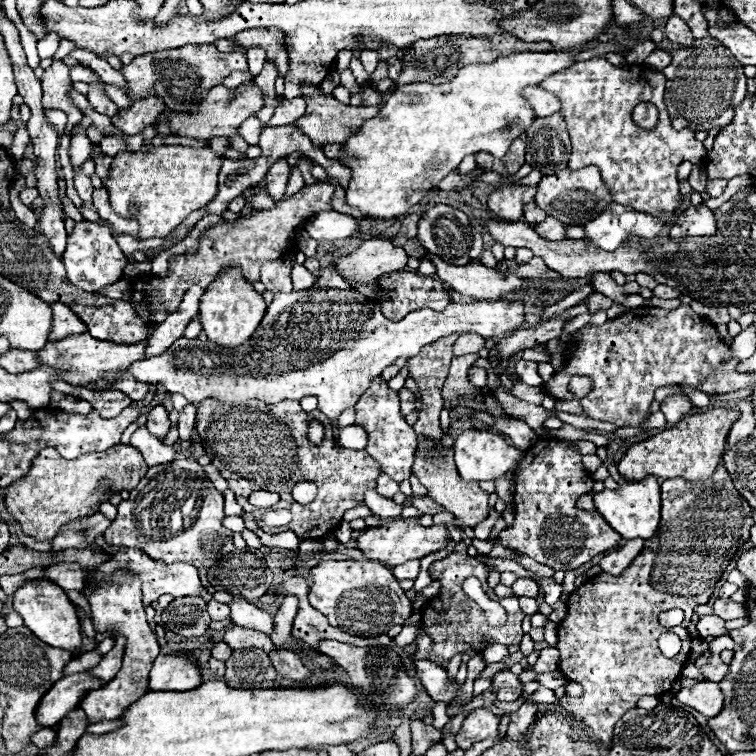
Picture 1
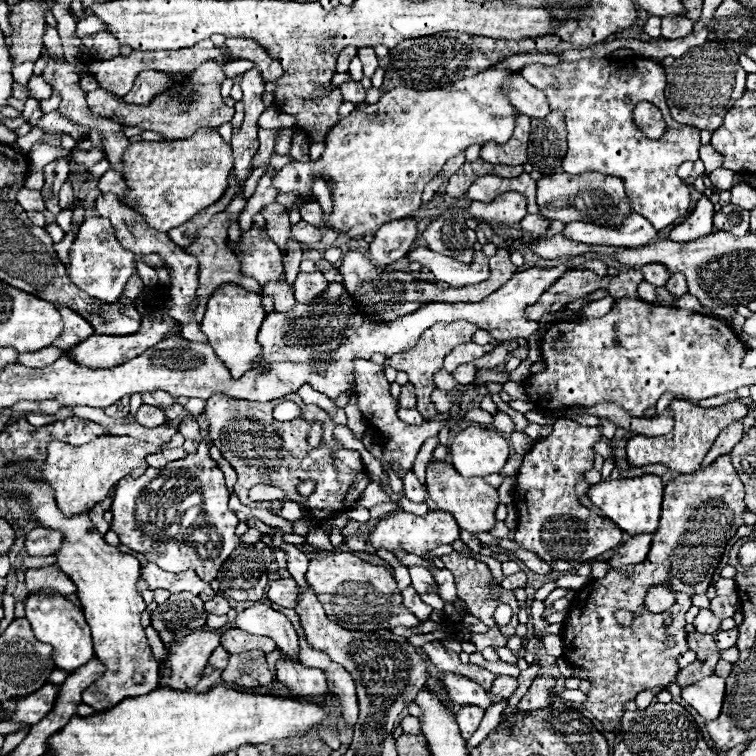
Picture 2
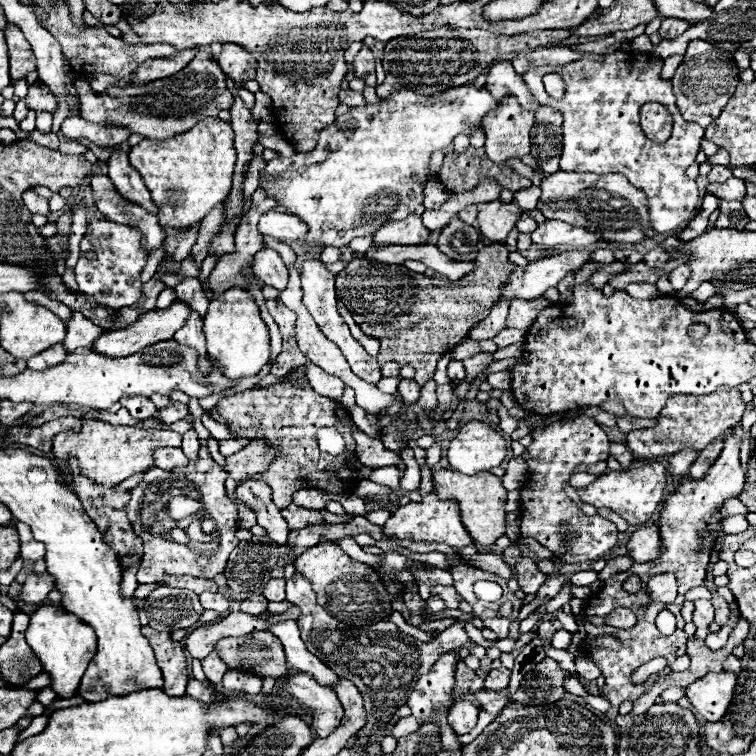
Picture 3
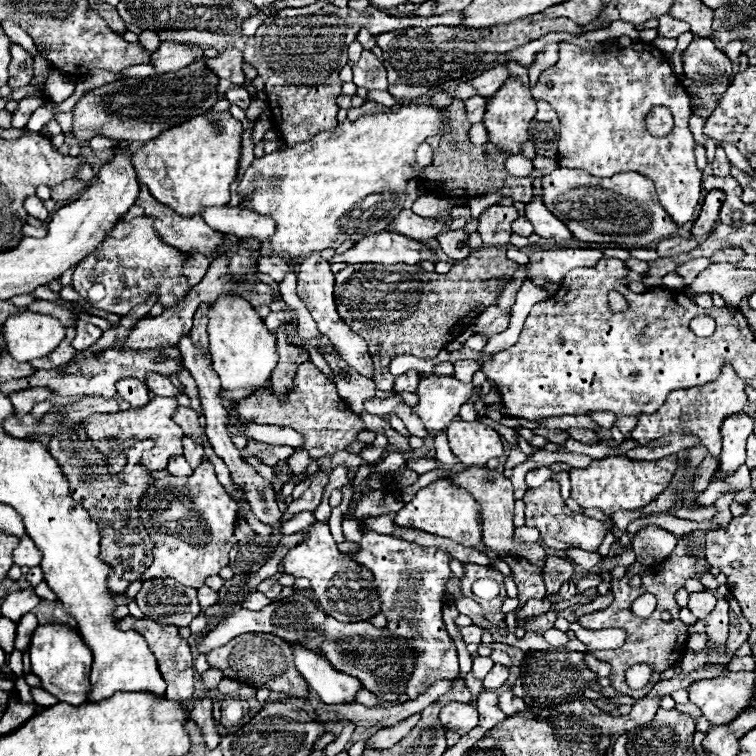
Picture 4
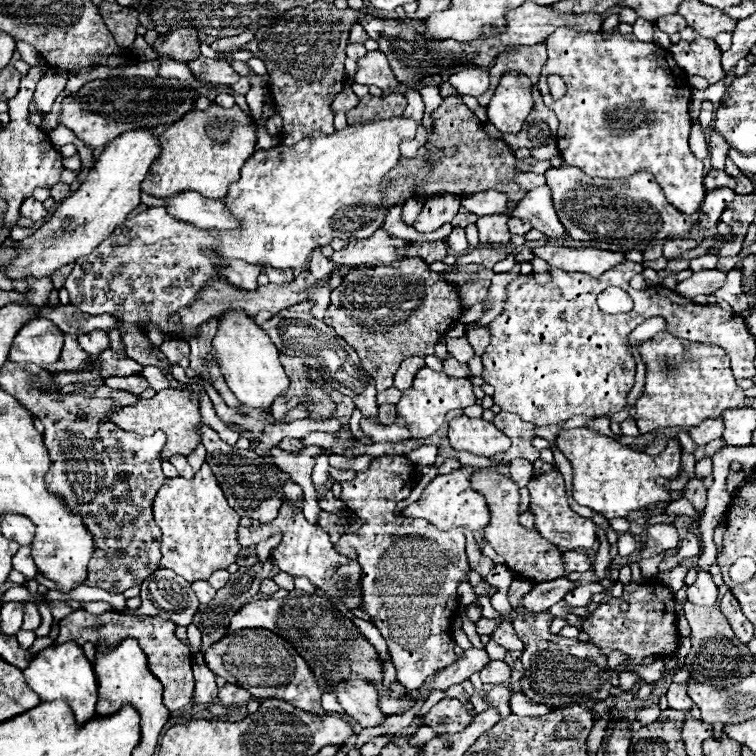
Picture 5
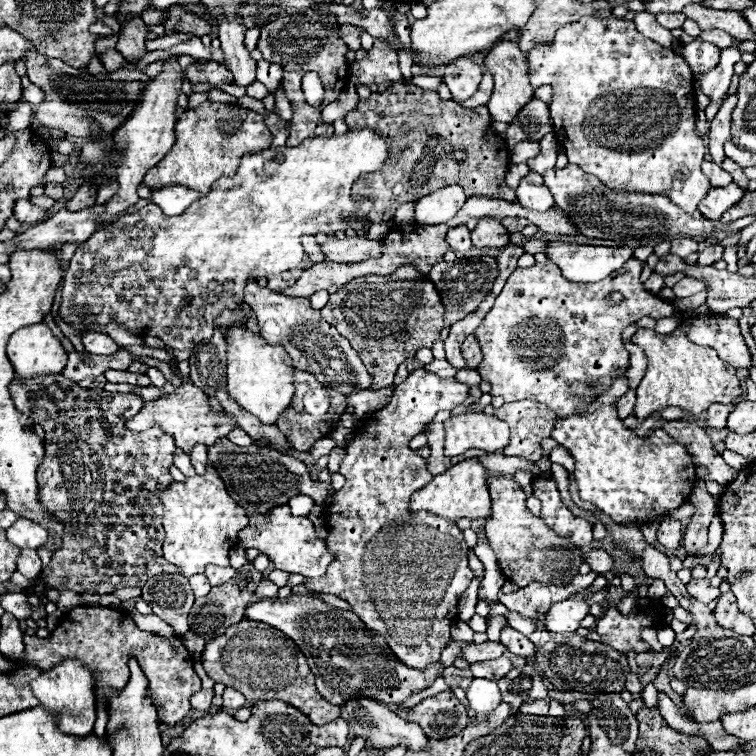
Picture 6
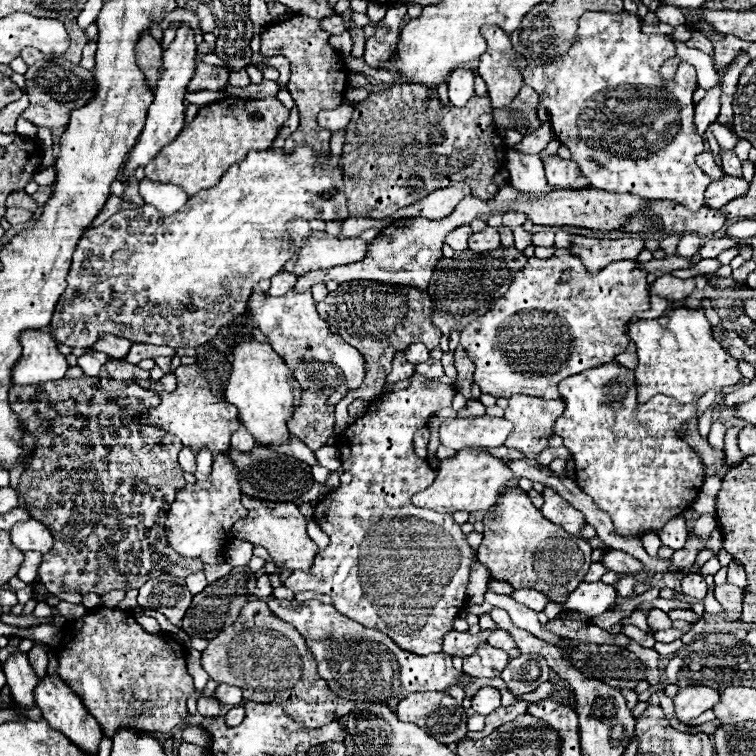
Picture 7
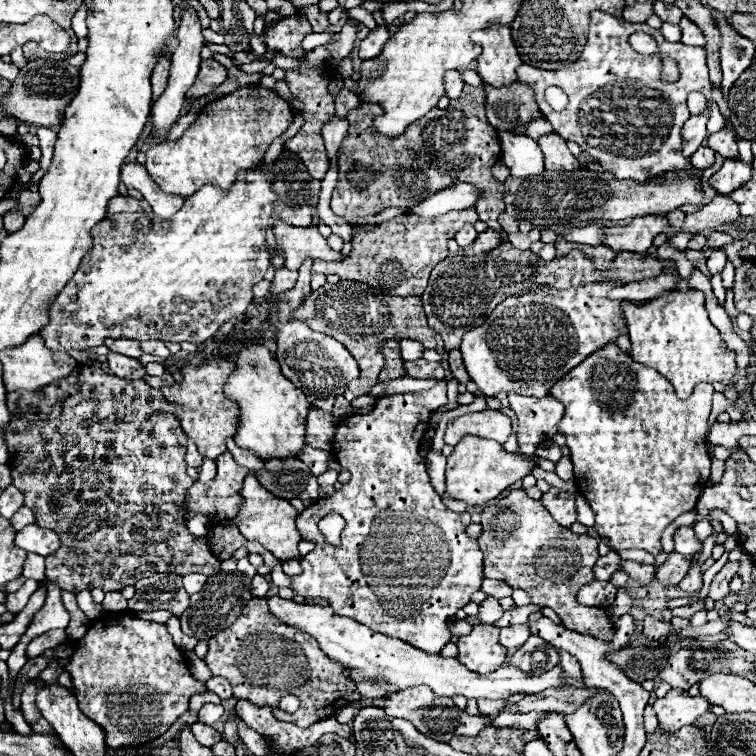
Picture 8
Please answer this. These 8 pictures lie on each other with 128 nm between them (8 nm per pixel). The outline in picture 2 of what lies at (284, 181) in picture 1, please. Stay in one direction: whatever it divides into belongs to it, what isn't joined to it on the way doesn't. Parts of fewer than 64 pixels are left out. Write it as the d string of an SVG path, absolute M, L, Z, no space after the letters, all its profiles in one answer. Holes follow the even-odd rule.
M268 170L260 182L258 182L258 188L256 192L248 198L248 204L246 208L242 210L240 214L240 230L248 230L254 222L252 222L252 216L258 214L266 204L272 204L278 196L278 190L272 186L272 178L274 178L274 170Z

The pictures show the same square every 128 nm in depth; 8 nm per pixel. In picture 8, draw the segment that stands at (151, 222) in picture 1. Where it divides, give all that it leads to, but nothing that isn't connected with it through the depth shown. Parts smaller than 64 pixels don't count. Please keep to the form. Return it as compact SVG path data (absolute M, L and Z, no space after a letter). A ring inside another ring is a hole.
M246 86L228 96L208 102L196 122L180 140L166 140L146 150L146 170L168 194L192 196L204 184L230 188L236 174L262 162L274 138L282 136L294 122L290 106L274 92L260 86Z

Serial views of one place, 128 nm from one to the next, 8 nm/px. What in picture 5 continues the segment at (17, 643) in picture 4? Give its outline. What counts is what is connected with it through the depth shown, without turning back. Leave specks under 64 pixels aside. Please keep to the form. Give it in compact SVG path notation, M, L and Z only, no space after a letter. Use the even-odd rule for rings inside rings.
M26 602L26 614L24 614L22 630L30 630L30 632L34 632L34 630L40 626L40 622L42 622L42 618L40 618L40 612L38 612L36 604Z

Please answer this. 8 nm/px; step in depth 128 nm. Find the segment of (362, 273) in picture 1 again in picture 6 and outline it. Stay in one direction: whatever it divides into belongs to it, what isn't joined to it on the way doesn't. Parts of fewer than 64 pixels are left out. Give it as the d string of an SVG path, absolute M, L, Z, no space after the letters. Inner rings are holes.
M460 186L440 188L416 202L416 224L434 226L444 224L456 216L466 202L466 194Z

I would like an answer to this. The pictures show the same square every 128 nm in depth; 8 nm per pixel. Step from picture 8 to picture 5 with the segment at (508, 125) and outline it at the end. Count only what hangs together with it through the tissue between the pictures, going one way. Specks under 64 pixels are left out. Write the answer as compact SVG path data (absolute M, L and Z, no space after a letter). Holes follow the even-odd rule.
M532 90L534 94L534 108L530 116L526 118L522 130L518 136L506 136L504 142L512 148L538 148L550 142L556 142L556 130L558 130L558 120L550 108L544 106L538 90Z

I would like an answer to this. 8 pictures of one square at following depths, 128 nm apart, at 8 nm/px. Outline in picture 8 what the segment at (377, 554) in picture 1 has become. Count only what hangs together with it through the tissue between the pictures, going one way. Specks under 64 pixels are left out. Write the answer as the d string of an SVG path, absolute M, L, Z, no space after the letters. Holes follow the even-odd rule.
M466 436L458 448L448 456L446 466L446 494L454 500L462 500L468 506L482 506L494 498L498 498L508 486L522 480L530 474L530 468L536 464L524 460L518 454L508 454L502 450L498 442L492 440L478 440L476 436Z

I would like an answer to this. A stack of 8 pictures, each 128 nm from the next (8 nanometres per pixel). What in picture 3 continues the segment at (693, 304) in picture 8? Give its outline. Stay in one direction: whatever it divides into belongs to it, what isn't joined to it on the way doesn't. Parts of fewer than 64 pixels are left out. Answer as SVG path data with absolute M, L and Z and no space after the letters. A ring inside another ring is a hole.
M722 388L710 396L682 396L676 394L668 398L666 406L660 412L658 424L654 428L632 430L626 436L626 446L630 448L636 460L654 460L668 454L676 454L680 450L704 450L714 438L724 434L728 428L736 426L742 420L746 410L746 402L740 398L736 388Z

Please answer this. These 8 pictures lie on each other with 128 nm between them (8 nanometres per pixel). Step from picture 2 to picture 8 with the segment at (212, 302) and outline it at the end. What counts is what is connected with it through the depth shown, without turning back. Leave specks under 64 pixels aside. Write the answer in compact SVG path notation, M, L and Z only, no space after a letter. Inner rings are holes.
M246 346L238 352L236 372L228 378L224 394L240 408L240 422L234 434L238 446L254 450L262 460L298 456L304 448L304 428L310 402L300 388L282 376L278 360L266 346Z

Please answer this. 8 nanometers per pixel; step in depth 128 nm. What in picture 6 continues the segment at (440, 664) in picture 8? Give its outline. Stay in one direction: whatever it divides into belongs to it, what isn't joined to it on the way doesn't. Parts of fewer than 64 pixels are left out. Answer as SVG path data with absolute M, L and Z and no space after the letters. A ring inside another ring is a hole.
M300 596L298 602L290 602L288 598L260 600L246 608L244 620L264 622L292 638L306 656L308 666L316 676L318 692L326 702L336 706L342 706L346 700L358 696L398 706L408 696L430 686L442 672L440 662L432 664L424 672L406 668L392 654L384 654L384 648L388 648L384 638L368 630L354 612L332 608L316 596Z

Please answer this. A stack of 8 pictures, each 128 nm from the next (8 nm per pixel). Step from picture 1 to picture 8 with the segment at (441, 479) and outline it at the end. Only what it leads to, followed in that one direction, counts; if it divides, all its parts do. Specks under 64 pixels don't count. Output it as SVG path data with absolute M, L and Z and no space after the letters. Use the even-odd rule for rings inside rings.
M512 490L498 504L484 508L482 536L478 538L480 550L484 552L486 578L504 580L512 588L526 590L534 604L552 608L568 630L610 642L614 624L606 608L588 608L576 602L578 590L594 580L592 568L598 560L598 542L592 536L574 534L570 528L556 524L546 508L538 500L528 498L524 490Z

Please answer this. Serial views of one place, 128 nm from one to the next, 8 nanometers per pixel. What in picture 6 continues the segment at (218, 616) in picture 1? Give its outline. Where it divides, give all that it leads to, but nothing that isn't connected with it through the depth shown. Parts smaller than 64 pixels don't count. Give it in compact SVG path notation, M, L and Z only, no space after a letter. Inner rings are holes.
M204 574L192 576L190 578L190 588L192 588L192 592L194 592L196 598L202 598L202 596L206 596L210 592L210 584L208 584L208 580L206 580Z

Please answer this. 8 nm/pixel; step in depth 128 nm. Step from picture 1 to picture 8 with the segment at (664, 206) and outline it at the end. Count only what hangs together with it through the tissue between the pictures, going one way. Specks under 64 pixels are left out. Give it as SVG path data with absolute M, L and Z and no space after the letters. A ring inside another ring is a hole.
M600 10L590 12L588 40L576 62L560 70L538 70L522 64L516 72L518 82L526 82L534 88L540 112L546 120L550 120L554 132L568 142L576 142L582 152L590 154L590 164L586 168L590 172L610 172L616 180L648 182L666 172L684 172L688 176L696 174L690 160L682 156L680 136L684 122L690 118L686 98L692 90L702 92L710 102L708 132L716 134L724 128L724 118L711 96L704 48L668 42L660 30L654 30L648 24L632 24ZM636 32L654 36L662 54L678 62L678 82L660 82L660 58L638 54L628 42L628 38ZM548 86L558 86L568 94L568 104L562 112L554 112L544 100L544 90Z

